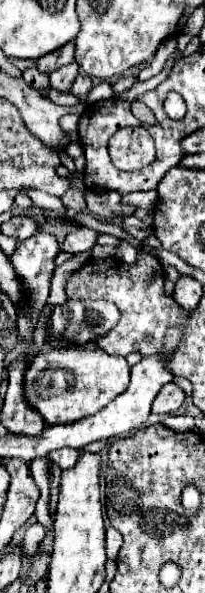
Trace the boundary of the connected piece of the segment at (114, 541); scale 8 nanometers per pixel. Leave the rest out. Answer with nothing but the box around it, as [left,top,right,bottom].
[106,526,122,560]

